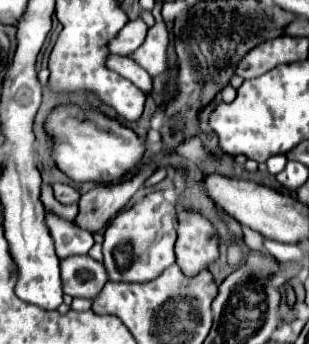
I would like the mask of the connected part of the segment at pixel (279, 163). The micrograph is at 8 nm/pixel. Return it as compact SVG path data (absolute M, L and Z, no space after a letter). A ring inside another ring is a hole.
M273 155L273 157L267 159L267 169L269 169L271 175L277 175L285 167L285 163L287 163L285 155Z

